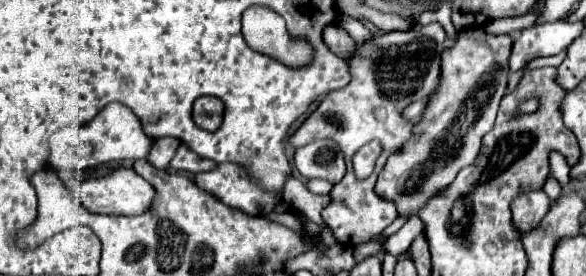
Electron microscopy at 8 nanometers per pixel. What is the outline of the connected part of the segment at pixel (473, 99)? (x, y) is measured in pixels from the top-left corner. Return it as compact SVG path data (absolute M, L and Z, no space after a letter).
M467 28L459 32L457 42L451 48L445 48L441 54L441 76L439 84L429 94L429 102L425 106L423 116L413 126L413 136L401 146L399 152L393 152L381 170L381 176L377 180L377 194L385 196L387 200L393 200L397 204L397 216L411 218L419 212L421 204L433 196L433 192L439 192L441 188L447 188L457 172L469 164L479 154L481 140L489 128L493 128L493 120L497 116L497 108L501 98L507 92L507 60L511 56L511 36L489 36L483 28Z

